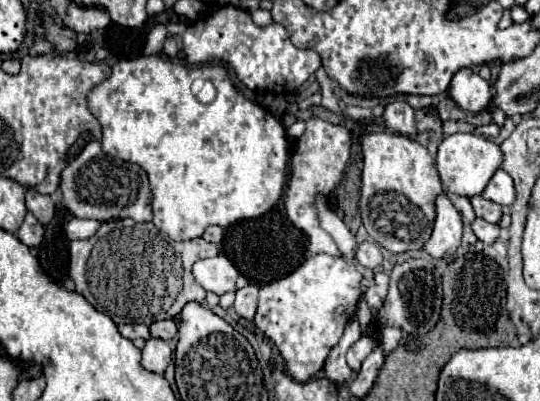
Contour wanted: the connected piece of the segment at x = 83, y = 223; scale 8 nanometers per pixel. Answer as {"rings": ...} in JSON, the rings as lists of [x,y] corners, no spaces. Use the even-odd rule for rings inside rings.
{"rings":[[[69,219],[65,225],[63,225],[63,231],[67,235],[67,239],[75,241],[75,239],[89,239],[95,235],[97,227],[101,223],[99,221],[91,221],[91,219]]]}

